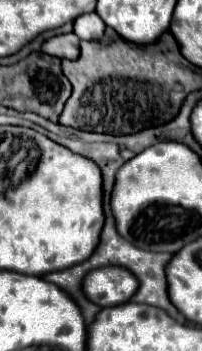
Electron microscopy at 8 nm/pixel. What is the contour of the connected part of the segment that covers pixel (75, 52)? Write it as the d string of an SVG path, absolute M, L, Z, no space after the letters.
M65 33L65 35L57 35L47 39L41 45L43 53L49 53L53 57L59 59L77 59L79 57L79 37L75 33Z

